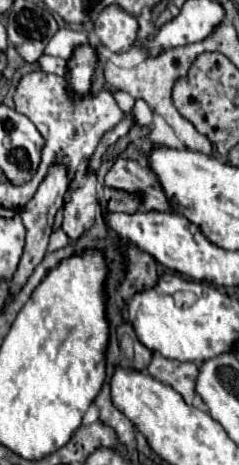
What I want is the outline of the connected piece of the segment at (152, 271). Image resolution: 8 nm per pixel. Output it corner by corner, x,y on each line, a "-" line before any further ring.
127,244
127,262
129,262
127,276
119,286
119,296
125,302
129,302
137,292
153,288
159,280
157,260
133,244

